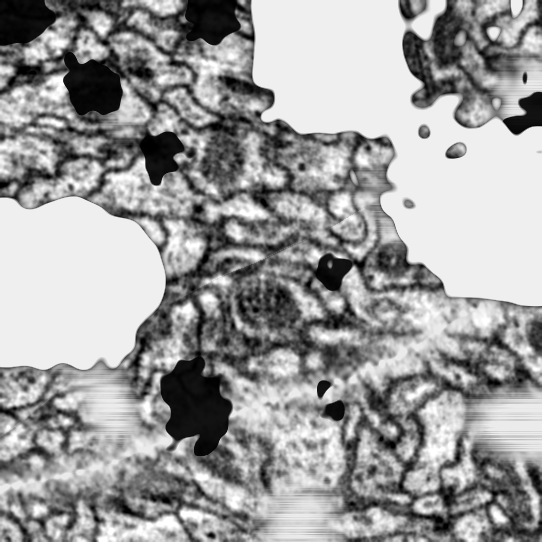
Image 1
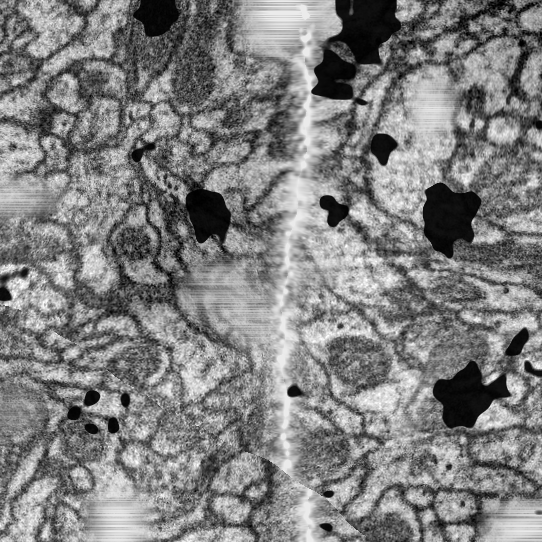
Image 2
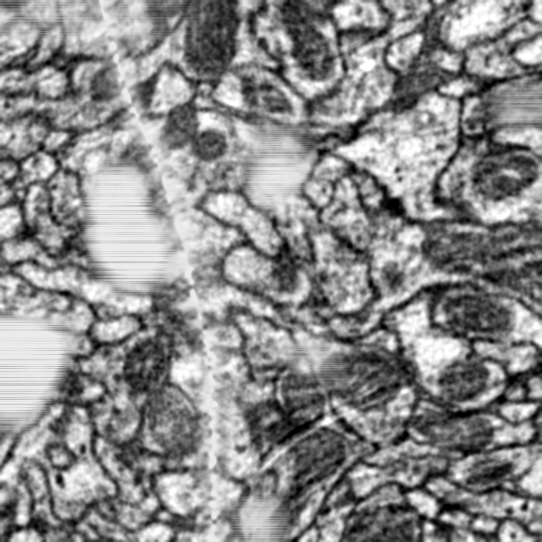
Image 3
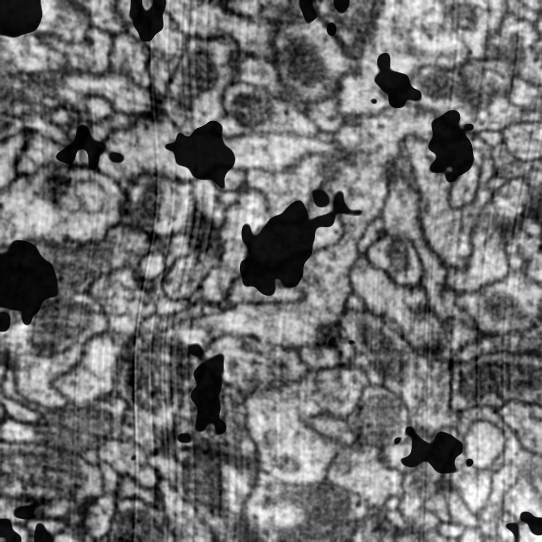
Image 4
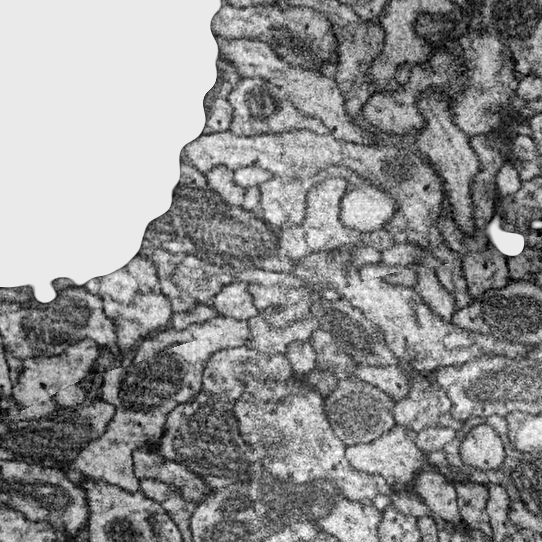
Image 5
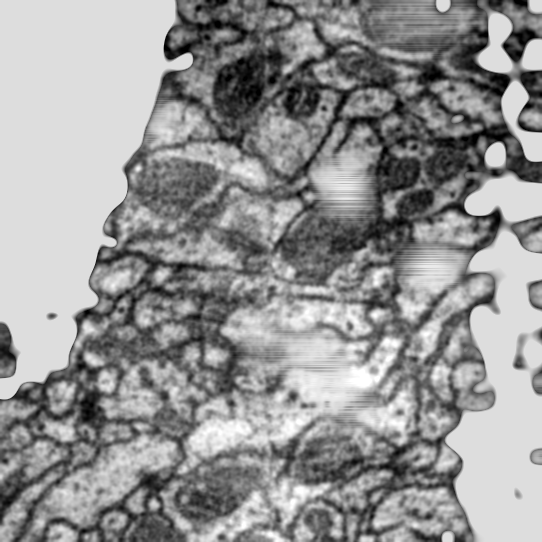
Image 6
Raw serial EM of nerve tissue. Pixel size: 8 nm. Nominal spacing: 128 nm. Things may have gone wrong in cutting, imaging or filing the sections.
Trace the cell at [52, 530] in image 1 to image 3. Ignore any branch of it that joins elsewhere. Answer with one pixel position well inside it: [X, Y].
[453, 518]

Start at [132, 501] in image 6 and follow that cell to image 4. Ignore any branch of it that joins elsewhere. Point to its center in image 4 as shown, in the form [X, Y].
[437, 504]

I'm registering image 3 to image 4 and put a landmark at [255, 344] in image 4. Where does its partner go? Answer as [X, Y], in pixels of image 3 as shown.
[266, 340]

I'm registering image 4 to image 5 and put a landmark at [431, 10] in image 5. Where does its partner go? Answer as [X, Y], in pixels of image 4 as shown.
[420, 29]

